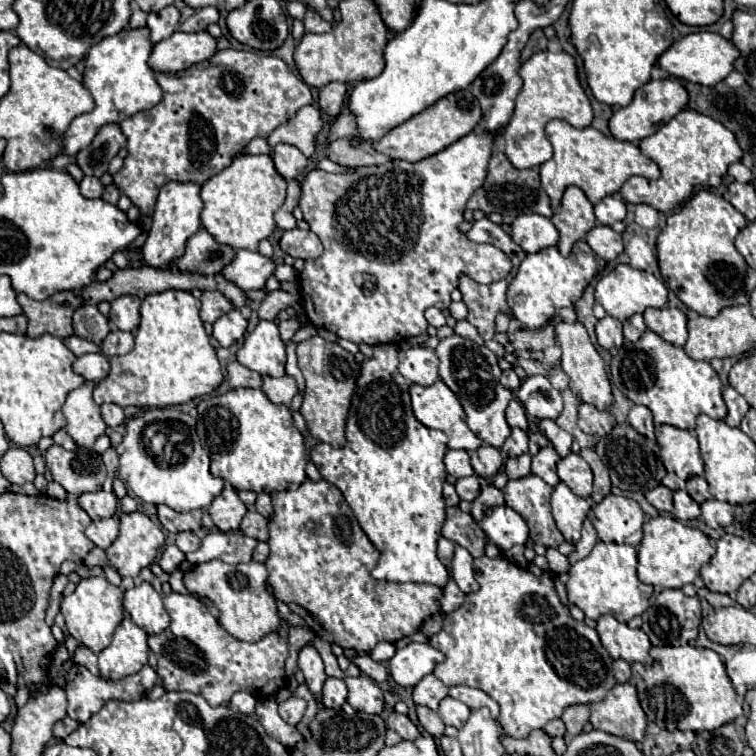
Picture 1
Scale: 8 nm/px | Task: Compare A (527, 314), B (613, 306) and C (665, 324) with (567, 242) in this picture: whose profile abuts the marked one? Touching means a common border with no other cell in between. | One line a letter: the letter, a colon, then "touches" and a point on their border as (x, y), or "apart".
A: touches (571, 248)
B: apart
C: apart

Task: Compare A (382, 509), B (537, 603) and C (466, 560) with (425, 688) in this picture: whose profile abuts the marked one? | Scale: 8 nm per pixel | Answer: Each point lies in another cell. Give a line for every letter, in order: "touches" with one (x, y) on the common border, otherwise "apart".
A: apart
B: touches (440, 680)
C: apart

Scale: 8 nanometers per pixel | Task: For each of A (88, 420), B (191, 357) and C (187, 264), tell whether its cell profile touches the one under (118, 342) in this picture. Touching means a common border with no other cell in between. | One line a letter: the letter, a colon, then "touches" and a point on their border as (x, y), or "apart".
A: apart
B: touches (127, 352)
C: apart

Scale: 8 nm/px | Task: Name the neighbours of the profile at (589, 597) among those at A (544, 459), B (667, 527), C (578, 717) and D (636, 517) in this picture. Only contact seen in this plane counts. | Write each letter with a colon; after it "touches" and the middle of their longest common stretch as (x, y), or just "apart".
A: apart
B: touches (637, 574)
C: apart
D: touches (618, 543)

